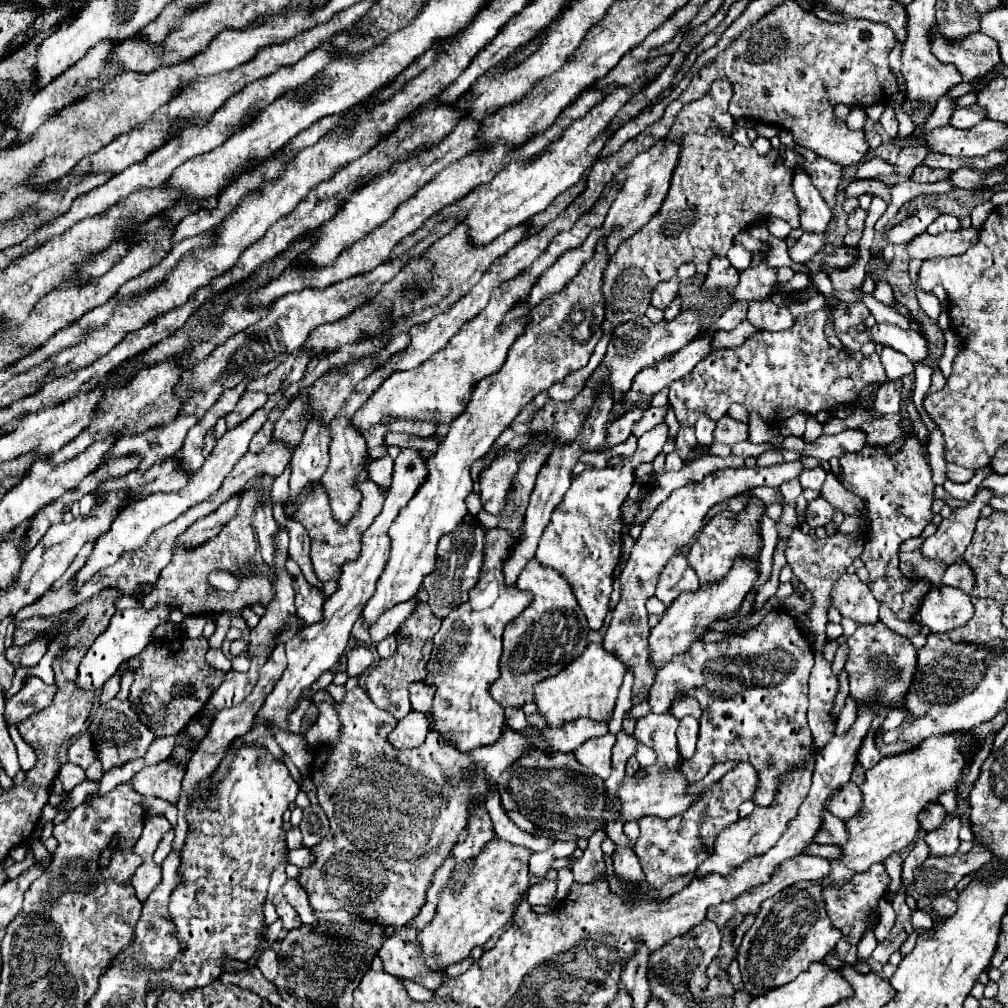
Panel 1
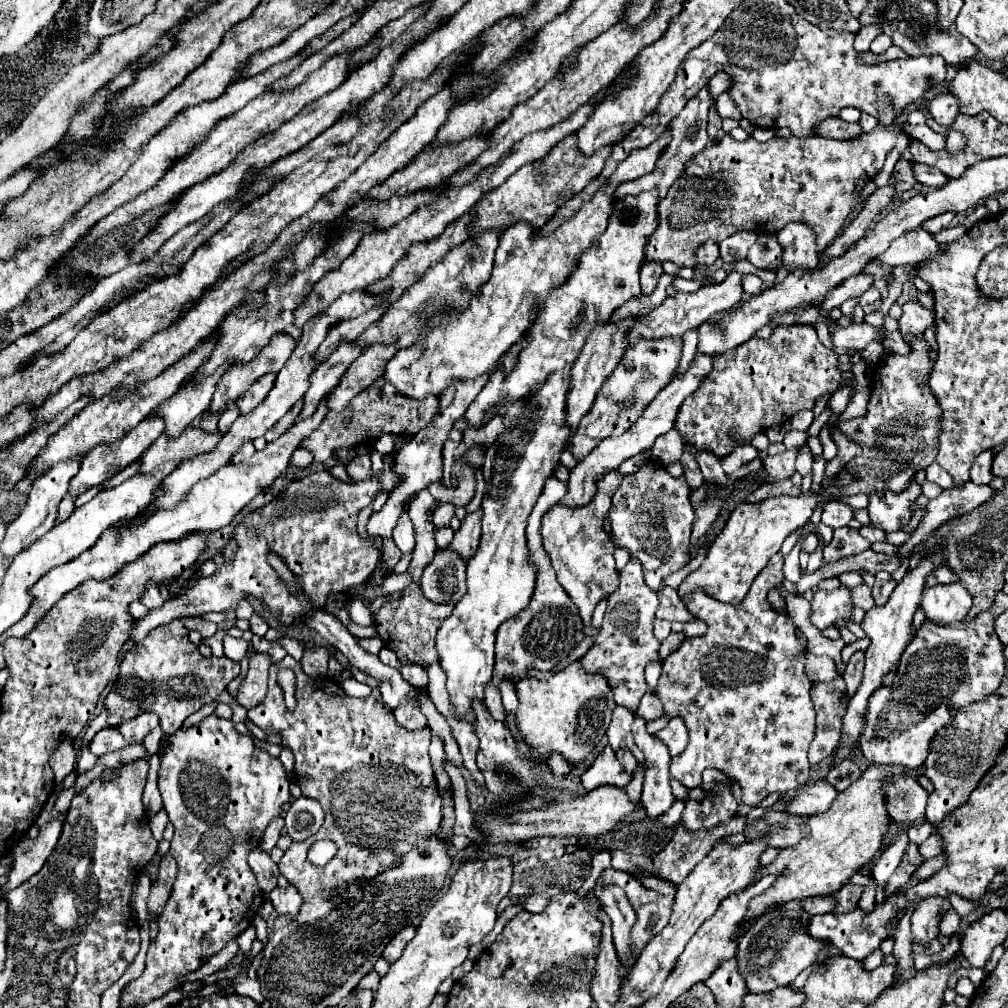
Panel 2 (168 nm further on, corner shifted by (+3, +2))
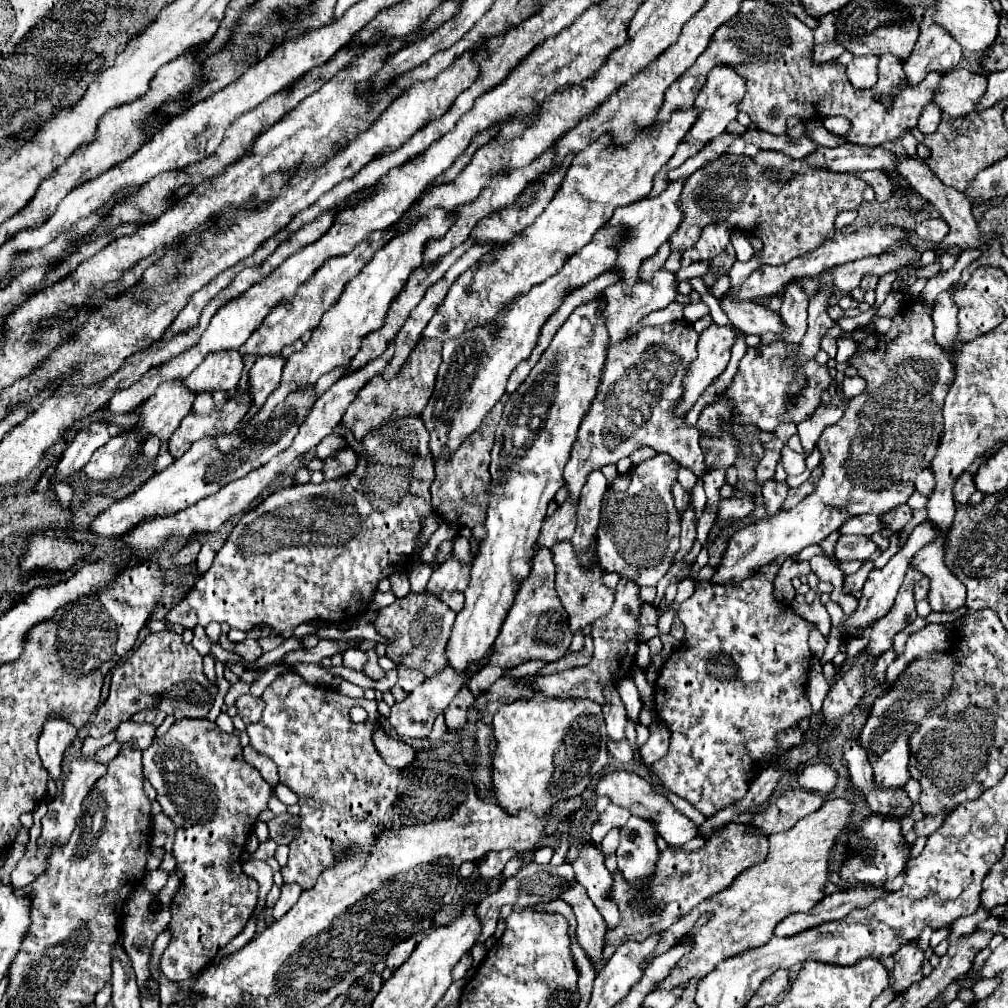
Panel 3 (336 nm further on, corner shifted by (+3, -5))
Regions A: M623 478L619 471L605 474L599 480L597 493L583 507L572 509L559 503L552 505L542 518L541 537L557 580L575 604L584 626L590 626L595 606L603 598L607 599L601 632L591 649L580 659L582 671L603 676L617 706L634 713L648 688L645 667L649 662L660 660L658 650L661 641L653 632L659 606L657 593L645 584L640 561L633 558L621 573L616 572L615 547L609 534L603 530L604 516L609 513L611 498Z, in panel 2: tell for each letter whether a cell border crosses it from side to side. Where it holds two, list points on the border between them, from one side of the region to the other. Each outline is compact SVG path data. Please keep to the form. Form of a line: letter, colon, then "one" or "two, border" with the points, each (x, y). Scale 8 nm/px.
A: two, border (618, 573), (618, 585), (608, 599)

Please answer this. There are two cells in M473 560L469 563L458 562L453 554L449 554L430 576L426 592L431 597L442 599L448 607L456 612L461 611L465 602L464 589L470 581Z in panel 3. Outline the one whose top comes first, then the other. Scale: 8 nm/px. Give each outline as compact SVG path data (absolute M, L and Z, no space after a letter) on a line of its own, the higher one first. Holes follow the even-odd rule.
M449 554L444 563L441 563L430 576L426 592L431 597L440 598L442 591L464 592L470 581L473 560L469 563L458 562L453 554Z
M442 591L440 594L440 599L447 604L448 607L455 610L456 612L461 611L463 604L465 602L464 592L456 591Z

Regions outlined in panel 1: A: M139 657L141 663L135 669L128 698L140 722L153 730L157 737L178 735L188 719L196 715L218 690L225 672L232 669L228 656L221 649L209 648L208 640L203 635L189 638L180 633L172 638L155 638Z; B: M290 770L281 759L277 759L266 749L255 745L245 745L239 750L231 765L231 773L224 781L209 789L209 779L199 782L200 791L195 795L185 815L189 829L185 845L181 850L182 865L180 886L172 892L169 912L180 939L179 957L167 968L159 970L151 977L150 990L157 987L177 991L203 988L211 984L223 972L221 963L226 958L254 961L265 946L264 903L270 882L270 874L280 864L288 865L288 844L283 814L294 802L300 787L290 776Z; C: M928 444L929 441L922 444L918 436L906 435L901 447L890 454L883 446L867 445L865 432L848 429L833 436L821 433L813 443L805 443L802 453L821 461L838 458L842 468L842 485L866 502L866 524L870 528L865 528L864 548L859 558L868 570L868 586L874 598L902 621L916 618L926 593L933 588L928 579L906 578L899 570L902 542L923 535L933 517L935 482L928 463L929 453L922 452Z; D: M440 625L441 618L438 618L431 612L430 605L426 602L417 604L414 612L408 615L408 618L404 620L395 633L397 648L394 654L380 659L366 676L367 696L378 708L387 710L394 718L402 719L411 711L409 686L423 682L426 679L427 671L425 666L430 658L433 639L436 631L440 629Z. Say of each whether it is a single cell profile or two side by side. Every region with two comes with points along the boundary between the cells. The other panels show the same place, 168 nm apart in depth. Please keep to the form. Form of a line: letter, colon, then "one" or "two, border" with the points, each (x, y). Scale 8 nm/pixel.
A: two, border (209, 648), (204, 654), (205, 660), (224, 673)
B: one
C: two, border (866, 445), (854, 453), (846, 453), (838, 458)
D: one

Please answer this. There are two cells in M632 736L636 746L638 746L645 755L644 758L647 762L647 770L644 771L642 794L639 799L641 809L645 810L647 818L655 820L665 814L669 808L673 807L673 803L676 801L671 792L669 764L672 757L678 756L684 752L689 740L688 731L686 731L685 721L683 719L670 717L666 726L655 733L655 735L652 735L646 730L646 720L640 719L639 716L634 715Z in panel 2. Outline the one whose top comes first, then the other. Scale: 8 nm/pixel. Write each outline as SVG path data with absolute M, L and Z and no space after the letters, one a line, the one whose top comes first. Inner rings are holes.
M634 715L632 725L632 736L647 762L642 794L639 799L641 809L645 810L647 818L655 820L673 807L676 801L671 792L669 780L669 764L672 757L666 751L666 746L647 732L646 720L636 715Z
M670 717L669 722L662 730L655 733L654 739L659 740L666 746L666 751L671 757L683 753L689 740L685 721L678 717Z

